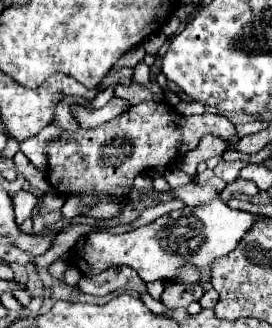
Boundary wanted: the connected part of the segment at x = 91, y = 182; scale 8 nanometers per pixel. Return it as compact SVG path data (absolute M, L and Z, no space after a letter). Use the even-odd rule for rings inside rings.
M140 102L130 106L120 116L104 122L96 128L66 130L60 138L46 142L48 154L48 180L52 188L70 196L96 190L96 194L106 194L118 186L132 188L132 180L154 166L172 166L174 160L194 150L204 134L214 134L224 140L236 140L234 124L222 114L192 116L190 120L180 116L166 102Z

